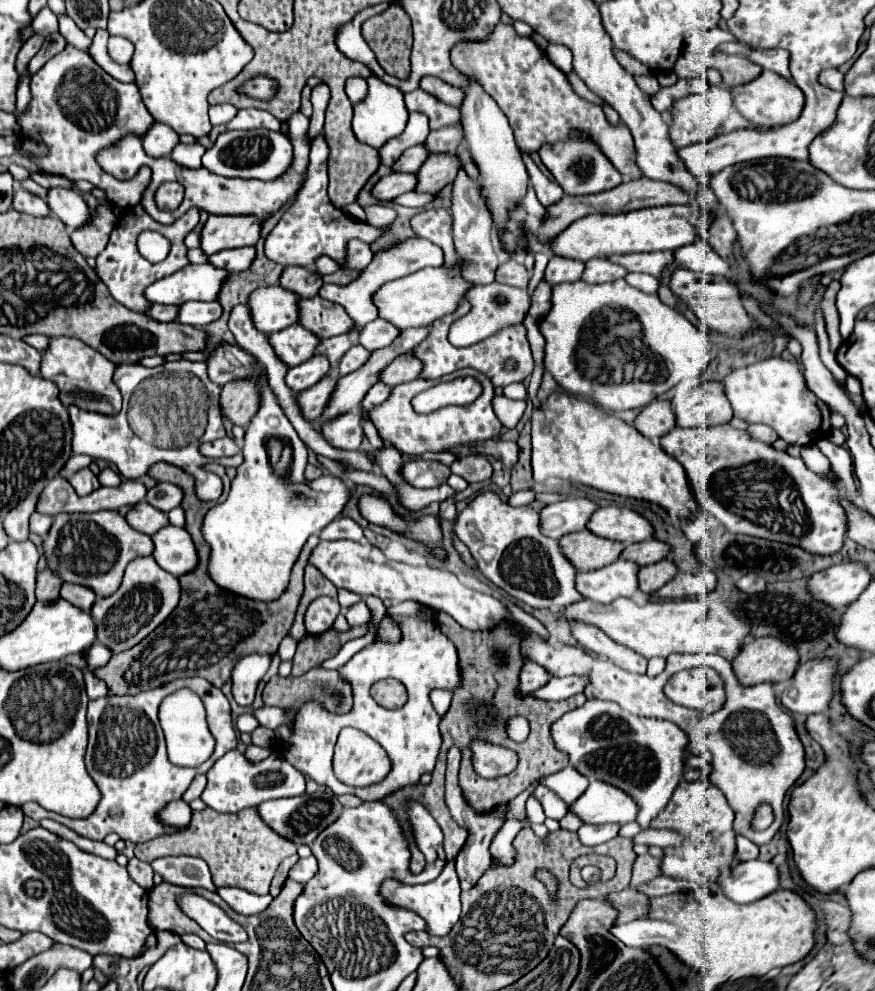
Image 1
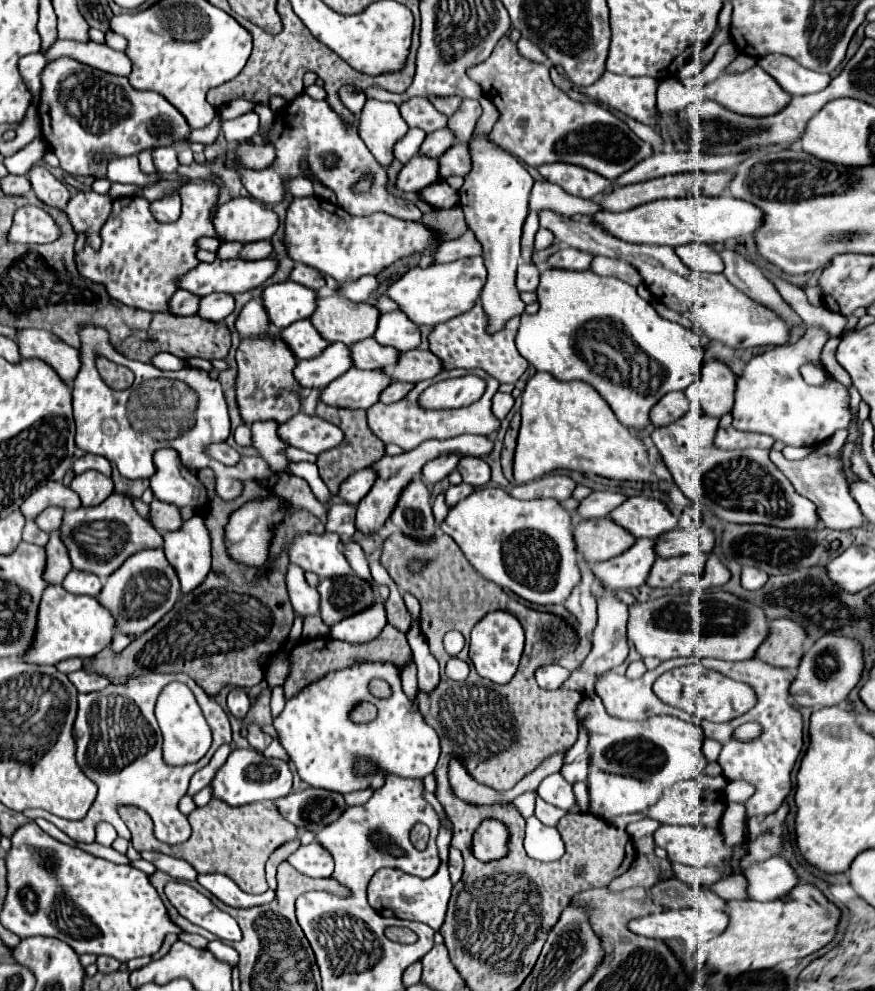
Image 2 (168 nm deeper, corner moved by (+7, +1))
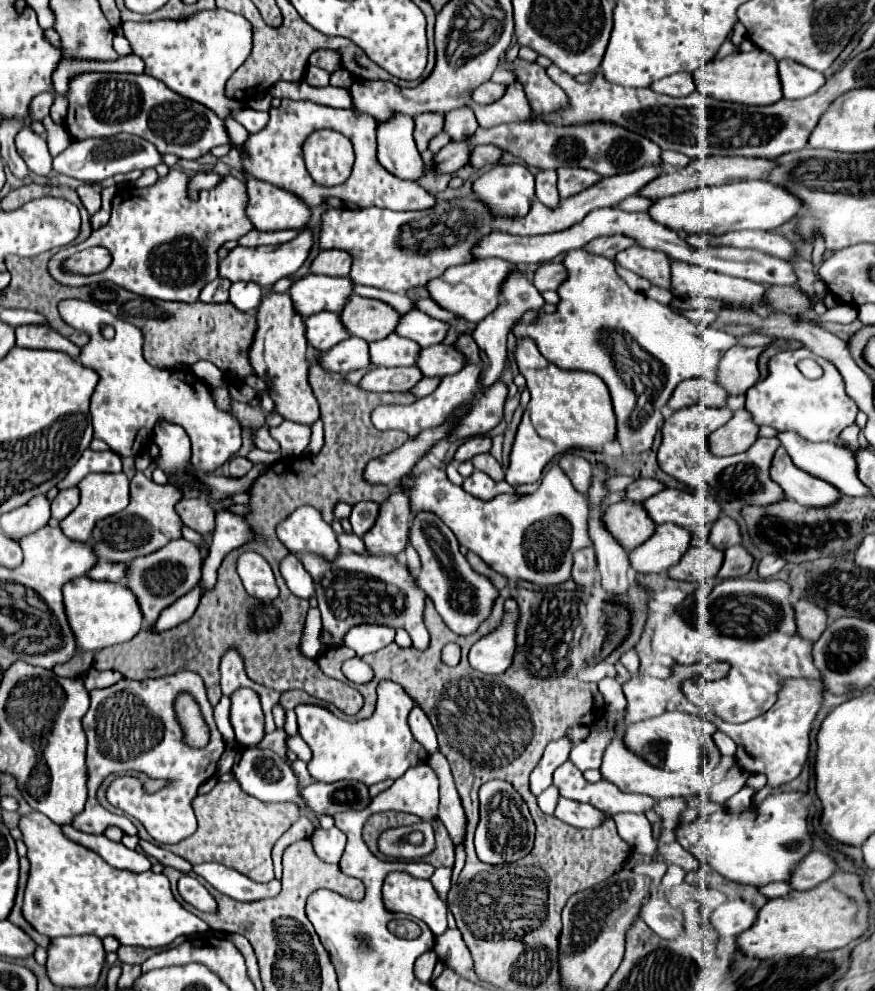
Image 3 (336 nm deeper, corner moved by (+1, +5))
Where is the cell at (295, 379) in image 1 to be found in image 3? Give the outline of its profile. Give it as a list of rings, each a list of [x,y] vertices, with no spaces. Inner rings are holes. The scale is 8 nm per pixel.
[[[350,337],[346,341],[340,341],[330,351],[320,355],[320,365],[326,371],[330,369],[330,371],[348,373],[360,367],[368,367],[368,363],[370,363],[368,343],[360,337]]]

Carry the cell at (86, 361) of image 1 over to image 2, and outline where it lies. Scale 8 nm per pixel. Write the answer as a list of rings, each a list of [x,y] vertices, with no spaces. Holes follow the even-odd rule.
[[[42,329],[20,331],[18,347],[20,347],[22,357],[26,357],[26,359],[38,357],[40,361],[48,363],[68,385],[74,381],[76,373],[80,371],[80,365],[82,365],[80,351],[66,345],[50,331],[42,331]]]

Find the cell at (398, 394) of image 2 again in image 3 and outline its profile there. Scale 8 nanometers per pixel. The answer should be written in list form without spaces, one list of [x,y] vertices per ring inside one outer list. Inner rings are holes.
[[[424,377],[414,389],[412,389],[412,393],[416,395],[416,397],[426,397],[426,395],[430,395],[438,385],[440,385],[440,377]]]

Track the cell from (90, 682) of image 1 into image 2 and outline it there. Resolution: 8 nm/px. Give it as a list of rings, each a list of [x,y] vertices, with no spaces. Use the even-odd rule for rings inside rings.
[[[74,671],[68,675],[68,679],[76,685],[76,689],[80,693],[92,693],[92,691],[100,691],[100,689],[106,689],[110,685],[110,681],[106,677],[100,677],[100,675],[90,675],[86,671]]]

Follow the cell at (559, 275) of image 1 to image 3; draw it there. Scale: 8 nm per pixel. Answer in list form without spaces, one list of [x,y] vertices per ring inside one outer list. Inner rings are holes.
[[[608,235],[608,237],[598,237],[592,243],[588,243],[588,247],[584,247],[586,251],[592,251],[594,255],[602,255],[608,259],[614,259],[614,255],[618,251],[624,251],[628,247],[634,245],[632,237],[626,235]]]

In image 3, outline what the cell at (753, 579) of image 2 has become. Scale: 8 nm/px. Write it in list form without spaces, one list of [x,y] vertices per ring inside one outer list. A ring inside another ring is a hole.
[[[764,555],[760,565],[758,565],[758,573],[760,573],[760,577],[774,577],[784,565],[786,565],[784,557],[780,557],[780,555]]]

